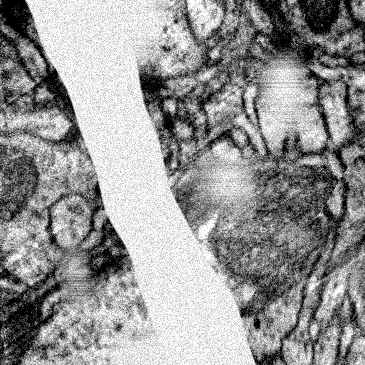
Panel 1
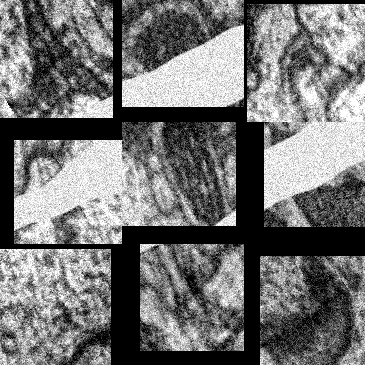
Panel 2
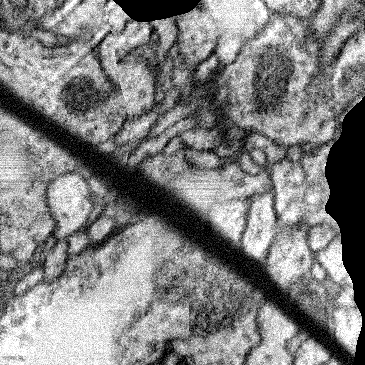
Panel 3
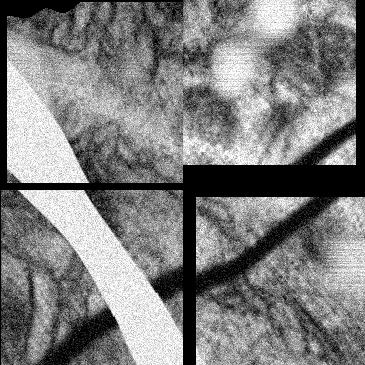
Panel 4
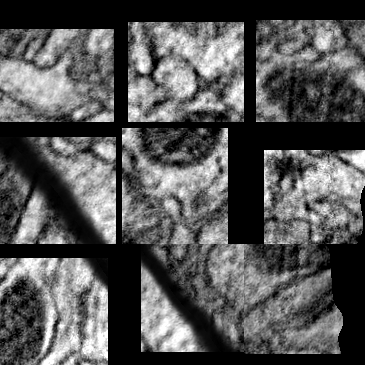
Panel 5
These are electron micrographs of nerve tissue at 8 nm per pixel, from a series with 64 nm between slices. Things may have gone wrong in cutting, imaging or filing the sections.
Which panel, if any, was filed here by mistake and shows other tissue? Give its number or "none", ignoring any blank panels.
2

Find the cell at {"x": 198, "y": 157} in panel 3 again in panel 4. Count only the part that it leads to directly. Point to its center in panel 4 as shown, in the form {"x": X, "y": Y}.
{"x": 14, "y": 219}

